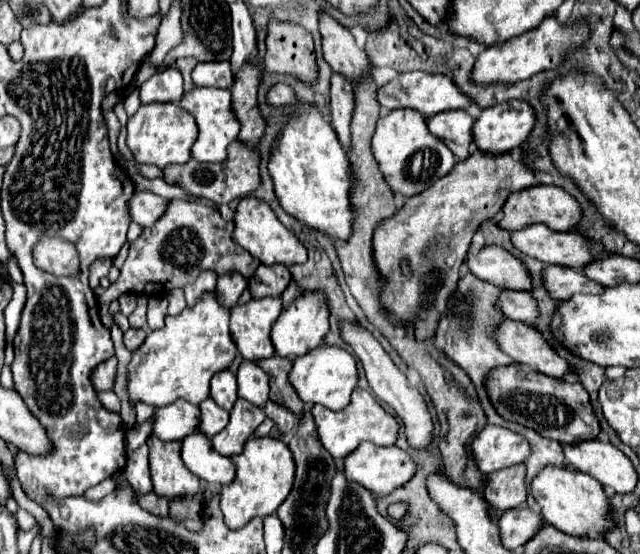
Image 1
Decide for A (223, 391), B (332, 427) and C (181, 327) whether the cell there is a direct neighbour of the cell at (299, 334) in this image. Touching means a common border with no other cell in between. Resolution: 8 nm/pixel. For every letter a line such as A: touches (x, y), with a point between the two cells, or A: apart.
A: apart
B: apart
C: apart

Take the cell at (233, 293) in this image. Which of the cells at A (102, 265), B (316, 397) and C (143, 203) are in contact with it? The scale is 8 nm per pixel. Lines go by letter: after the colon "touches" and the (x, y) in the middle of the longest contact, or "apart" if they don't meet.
A: apart
B: apart
C: apart

